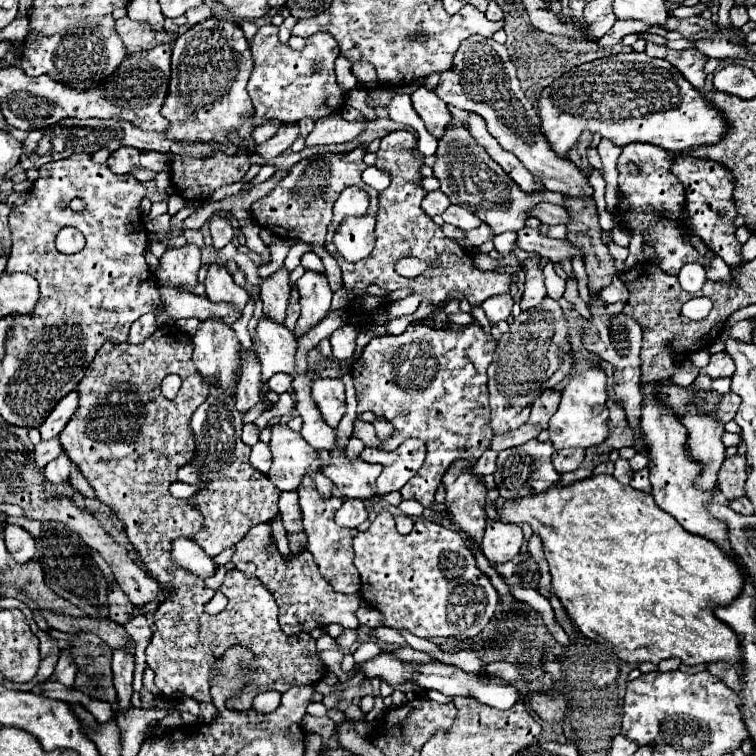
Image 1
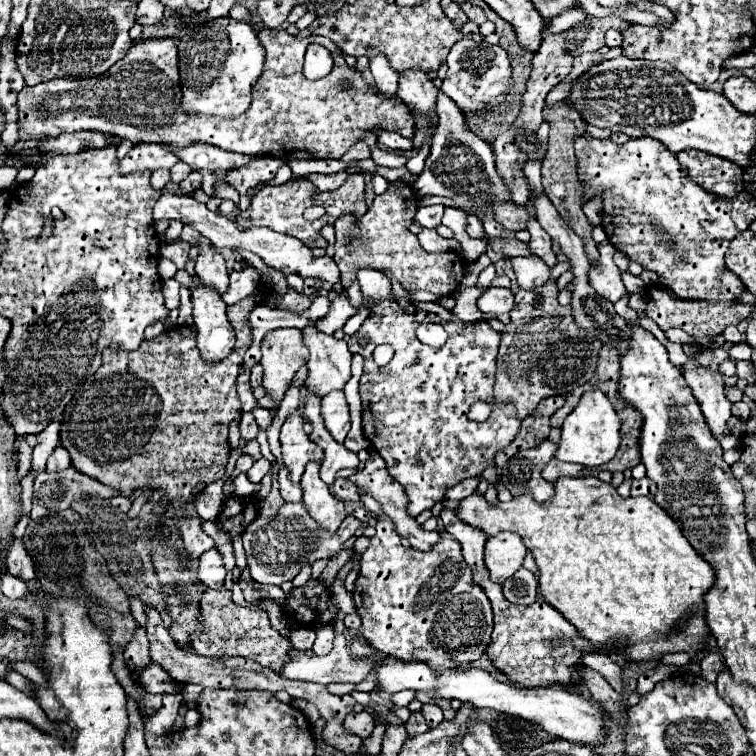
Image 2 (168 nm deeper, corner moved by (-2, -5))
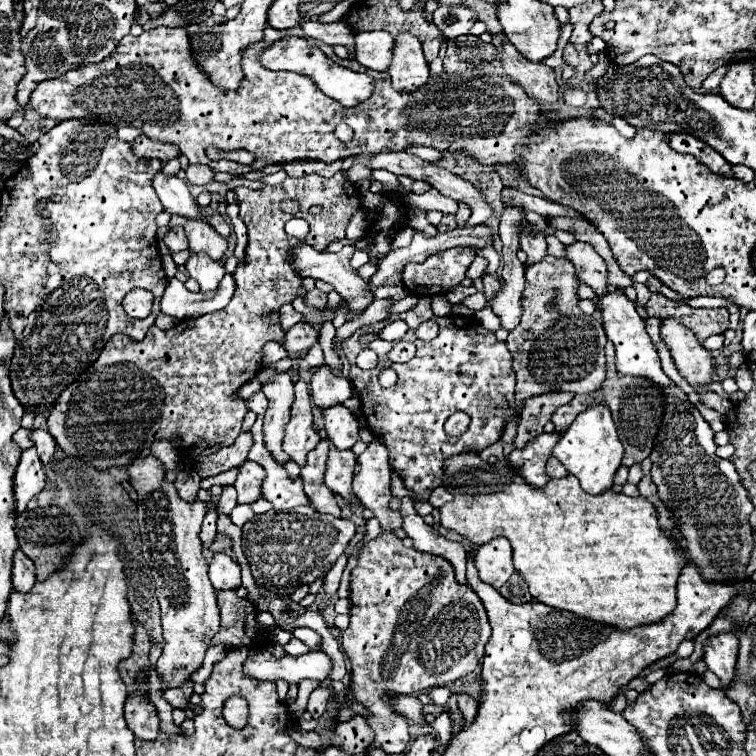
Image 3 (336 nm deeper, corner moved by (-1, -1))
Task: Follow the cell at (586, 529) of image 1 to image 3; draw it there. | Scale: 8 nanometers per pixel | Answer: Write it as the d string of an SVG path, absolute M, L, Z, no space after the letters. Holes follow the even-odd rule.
M465 450L443 462L441 486L451 490L453 500L439 508L441 526L455 530L473 546L487 544L497 536L507 538L513 548L517 574L527 582L531 596L547 606L571 610L577 616L593 618L615 628L655 624L675 608L675 584L685 564L685 554L659 530L657 510L649 500L641 496L629 498L613 490L589 496L571 474L559 480L551 478L543 488L535 488L527 486L519 474L509 472L509 466L505 458L491 466L475 450Z

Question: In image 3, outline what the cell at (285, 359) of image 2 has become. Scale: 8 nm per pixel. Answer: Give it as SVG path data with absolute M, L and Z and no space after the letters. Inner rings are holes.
M289 372L277 374L271 382L263 386L263 392L269 400L269 408L265 412L265 424L263 424L263 440L273 460L277 464L285 464L291 460L281 448L285 426L289 422L291 402L293 402L293 382L289 378Z

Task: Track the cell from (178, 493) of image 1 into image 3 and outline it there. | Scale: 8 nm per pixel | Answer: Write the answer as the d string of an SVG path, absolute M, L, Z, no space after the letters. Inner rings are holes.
M211 510L207 516L205 516L205 522L203 522L203 530L201 530L201 540L203 544L209 548L211 542L215 540L215 522L217 522L217 510Z

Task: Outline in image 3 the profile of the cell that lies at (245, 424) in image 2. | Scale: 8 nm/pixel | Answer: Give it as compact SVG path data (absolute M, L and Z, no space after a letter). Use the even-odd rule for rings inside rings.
M241 432L231 448L219 448L217 452L205 456L195 466L195 472L201 478L211 478L211 476L227 472L231 468L239 468L245 462L247 452L249 452L251 446L253 446L253 436L249 432Z

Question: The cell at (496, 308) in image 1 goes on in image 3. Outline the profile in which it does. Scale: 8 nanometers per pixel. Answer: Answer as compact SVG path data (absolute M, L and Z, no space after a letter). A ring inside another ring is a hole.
M483 274L483 286L485 286L485 296L491 298L499 288L501 288L501 282L499 282L499 274Z

